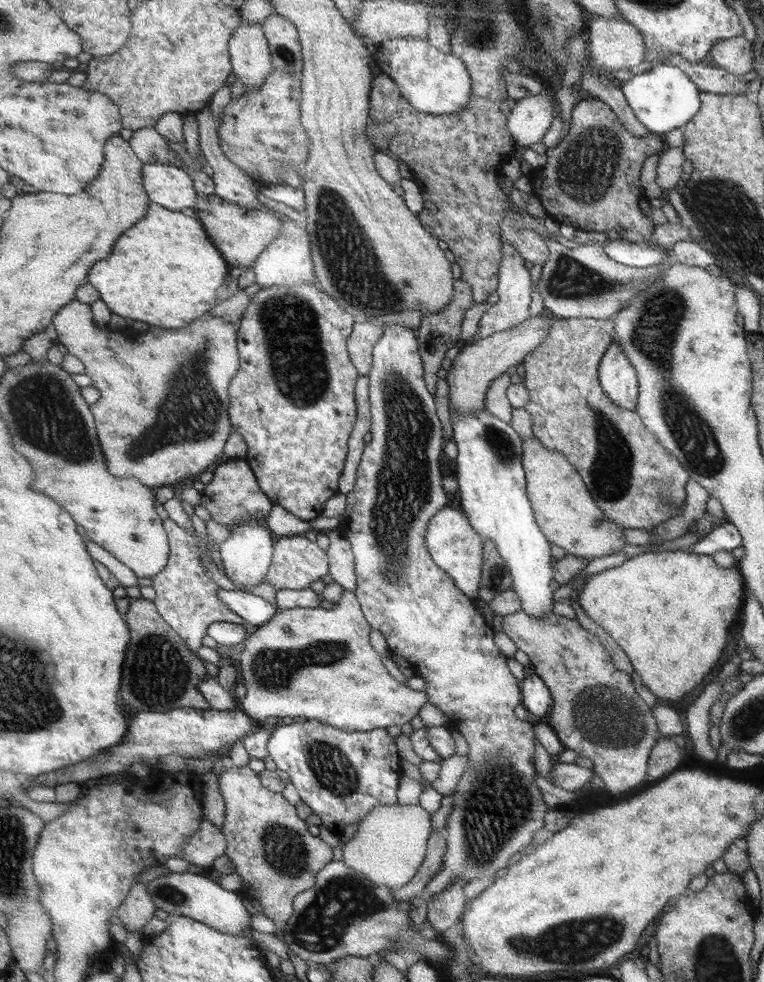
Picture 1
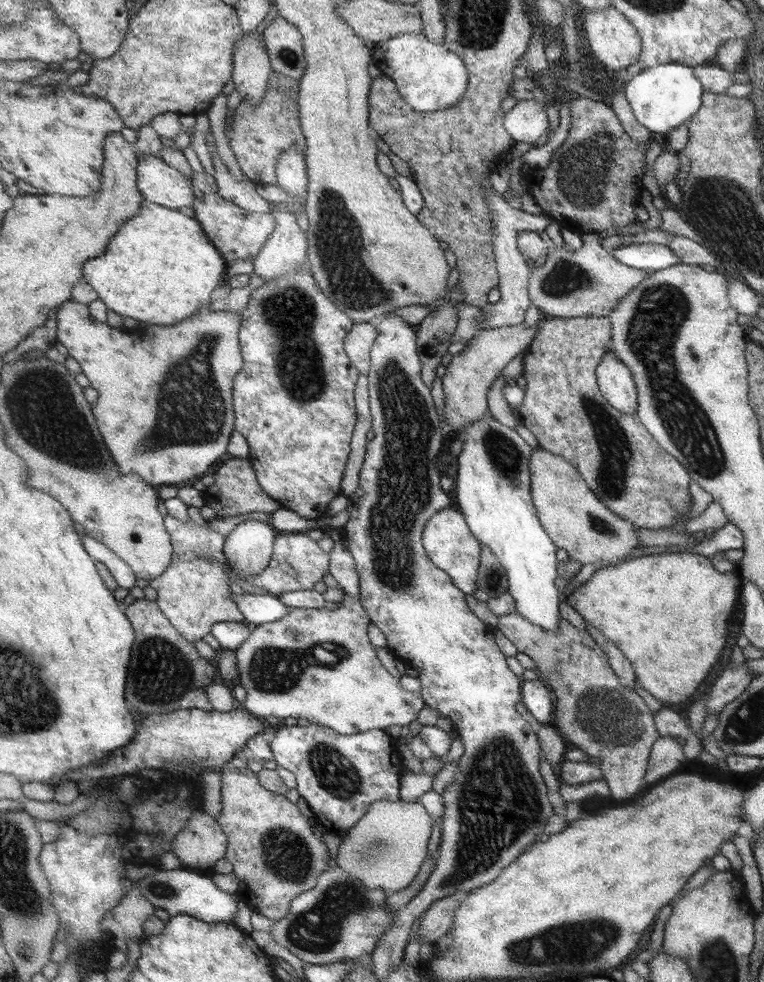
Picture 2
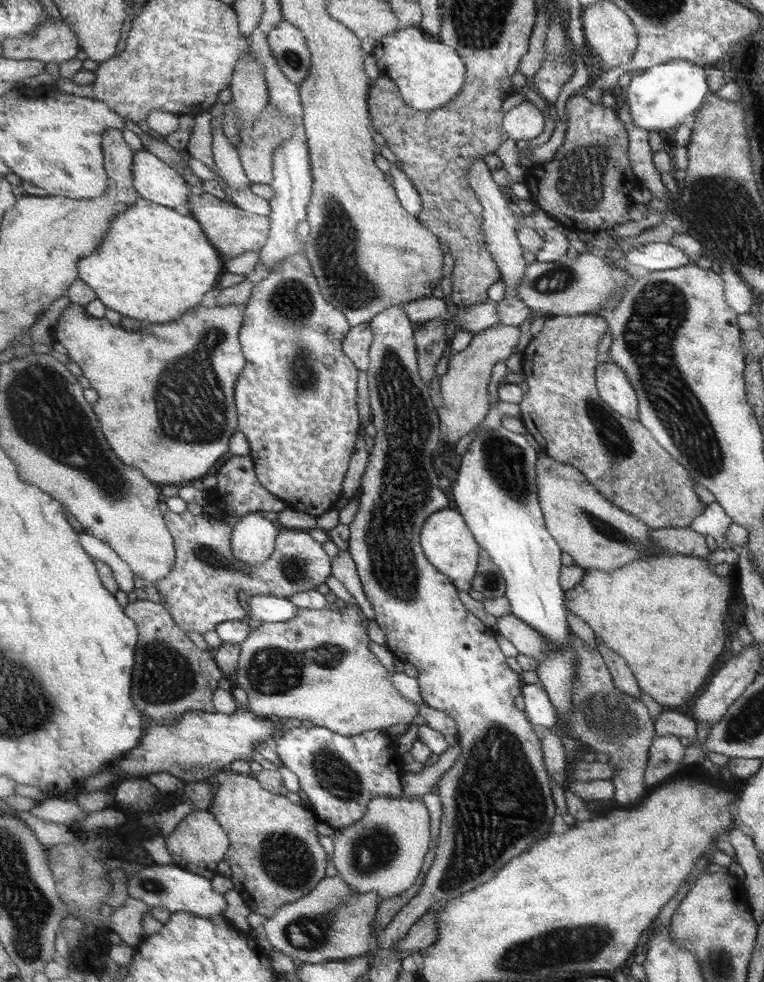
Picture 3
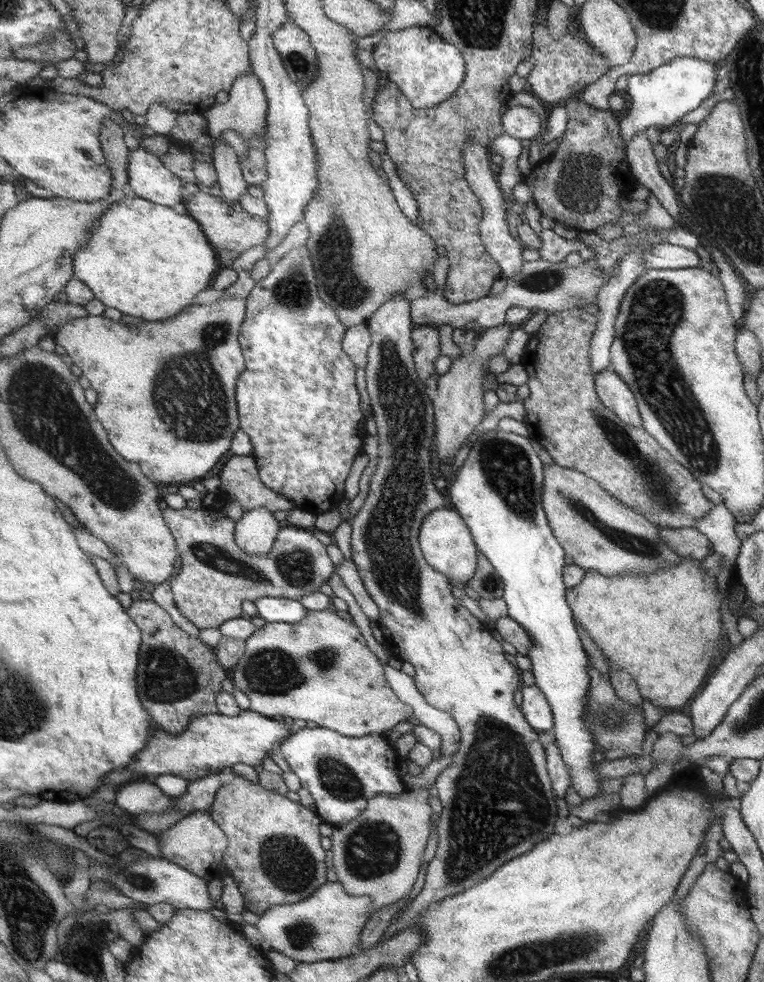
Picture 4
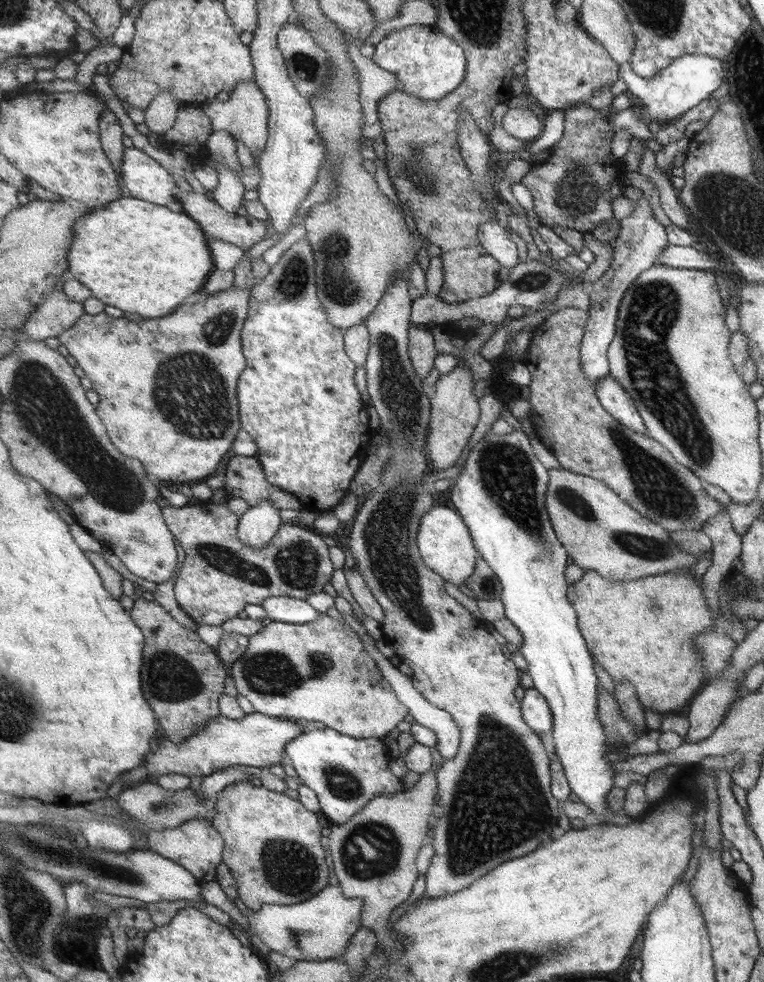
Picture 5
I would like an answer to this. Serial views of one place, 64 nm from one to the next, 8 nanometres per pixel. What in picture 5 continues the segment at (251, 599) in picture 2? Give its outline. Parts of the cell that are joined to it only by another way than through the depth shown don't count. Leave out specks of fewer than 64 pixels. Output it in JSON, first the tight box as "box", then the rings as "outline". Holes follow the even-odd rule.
{"box":[259,596,318,624],"outline":[[[272,596],[259,604],[271,621],[287,624],[305,624],[317,620],[318,612],[305,599],[288,596]]]}

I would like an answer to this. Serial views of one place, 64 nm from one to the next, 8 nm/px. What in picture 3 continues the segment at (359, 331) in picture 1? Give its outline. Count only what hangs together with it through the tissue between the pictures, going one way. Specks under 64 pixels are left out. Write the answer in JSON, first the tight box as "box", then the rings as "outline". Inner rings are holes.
{"box":[343,323,375,371],"outline":[[[368,323],[351,326],[351,330],[344,336],[343,351],[361,371],[367,371],[370,366],[368,350],[374,338],[375,334]]]}

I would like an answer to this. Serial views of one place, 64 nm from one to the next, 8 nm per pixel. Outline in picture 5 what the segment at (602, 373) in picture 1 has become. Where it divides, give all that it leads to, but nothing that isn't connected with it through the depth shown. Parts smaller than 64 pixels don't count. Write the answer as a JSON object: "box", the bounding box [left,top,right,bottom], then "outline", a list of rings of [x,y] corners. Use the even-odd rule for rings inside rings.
{"box":[595,376,647,436],"outline":[[[603,376],[595,382],[595,393],[600,404],[624,425],[624,428],[632,432],[647,436],[643,418],[636,408],[635,402],[613,376]]]}

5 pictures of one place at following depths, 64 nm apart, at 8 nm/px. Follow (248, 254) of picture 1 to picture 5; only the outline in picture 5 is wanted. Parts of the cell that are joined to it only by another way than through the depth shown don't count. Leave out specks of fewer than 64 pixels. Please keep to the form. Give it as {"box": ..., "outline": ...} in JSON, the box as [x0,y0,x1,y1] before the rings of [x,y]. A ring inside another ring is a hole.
{"box":[179,191,270,251],"outline":[[[185,191],[180,193],[179,200],[185,214],[192,217],[193,221],[201,226],[203,235],[209,237],[211,240],[225,241],[229,244],[237,245],[239,249],[245,251],[251,248],[253,244],[263,240],[270,233],[266,221],[257,220],[250,214],[242,216],[234,212],[225,212],[225,210],[221,210],[215,204],[215,201],[208,200],[206,195],[202,193]]]}

